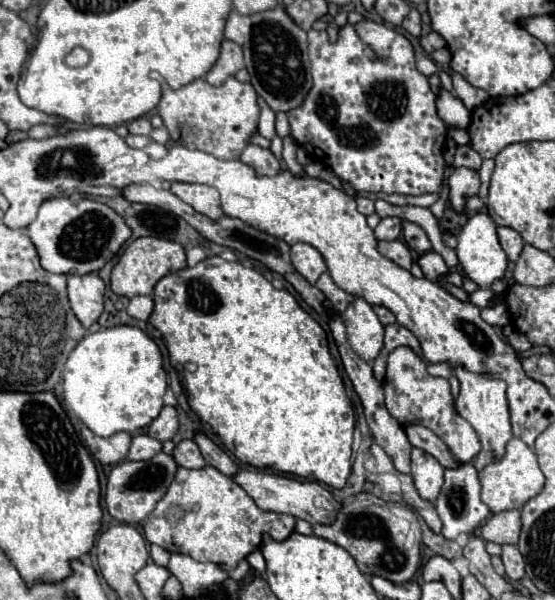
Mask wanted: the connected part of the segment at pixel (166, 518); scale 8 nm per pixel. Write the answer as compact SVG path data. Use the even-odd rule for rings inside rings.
M211 465L197 471L179 467L165 497L147 517L143 535L149 543L155 543L169 553L183 553L203 563L211 561L221 569L231 571L241 559L261 547L263 533L275 541L283 541L293 533L295 521L293 515L259 509L245 489Z

